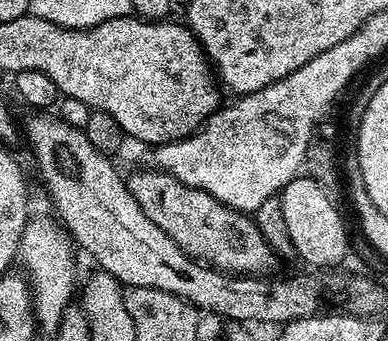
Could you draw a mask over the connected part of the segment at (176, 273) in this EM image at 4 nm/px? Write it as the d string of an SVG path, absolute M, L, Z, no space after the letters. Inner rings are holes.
M35 112L27 122L25 138L35 149L35 162L43 177L43 186L55 205L54 217L71 235L76 247L96 263L98 269L109 272L120 284L130 288L161 288L192 302L200 311L220 314L228 323L273 321L286 324L293 320L312 318L320 313L323 286L307 274L295 274L281 282L269 283L255 276L232 276L216 270L185 254L180 246L133 200L124 175L115 171L114 161L93 148L84 131L77 126Z

